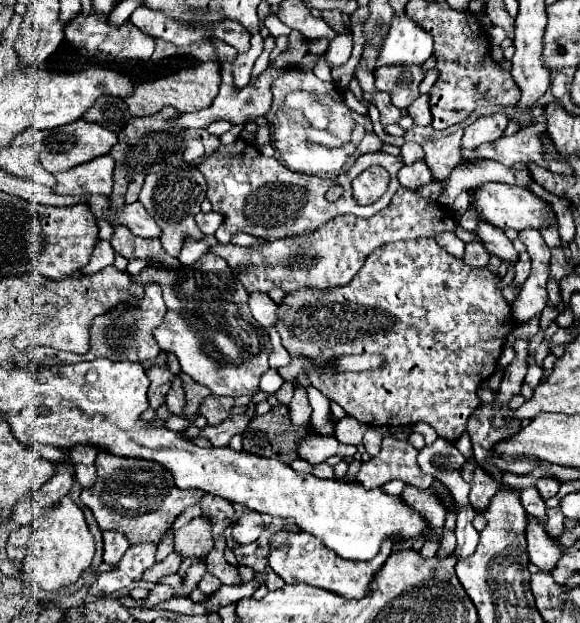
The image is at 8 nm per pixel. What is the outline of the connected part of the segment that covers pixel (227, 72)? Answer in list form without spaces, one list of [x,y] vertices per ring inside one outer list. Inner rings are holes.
[[[213,41],[213,45],[217,47],[217,53],[219,53],[219,63],[221,63],[221,93],[215,97],[215,101],[211,103],[211,107],[207,109],[201,109],[201,111],[195,111],[195,113],[181,113],[179,117],[179,125],[187,125],[187,127],[207,127],[211,121],[215,119],[227,119],[231,123],[243,123],[245,119],[249,117],[257,117],[257,115],[265,115],[269,109],[271,109],[271,99],[273,99],[273,94],[271,92],[272,82],[279,77],[281,71],[285,71],[286,68],[273,69],[268,67],[263,73],[261,73],[256,80],[253,87],[243,87],[239,91],[233,89],[233,57],[237,55],[235,49],[223,45],[221,41]]]

